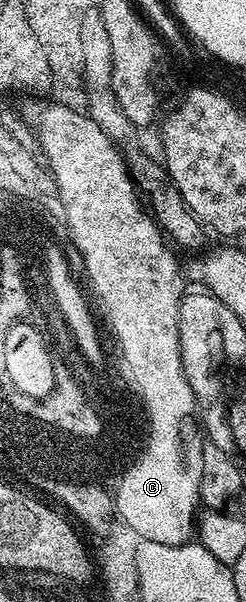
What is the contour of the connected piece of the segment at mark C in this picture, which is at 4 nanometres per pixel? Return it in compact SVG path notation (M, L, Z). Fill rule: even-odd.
M31 97L28 100L28 103L23 107L24 120L22 122L29 128L34 142L37 145L39 142L40 148L38 147L38 150L41 152L47 167L50 168L52 177L56 179L57 199L62 204L67 205L67 220L69 220L71 231L75 231L75 239L79 242L79 247L83 247L83 256L87 259L87 267L91 267L93 290L96 293L96 297L101 300L101 309L109 317L109 325L117 332L119 351L125 353L127 374L131 375L133 381L140 387L143 399L147 399L151 415L155 415L155 435L151 435L151 443L147 446L139 467L132 469L131 475L126 477L123 491L118 493L118 501L123 507L123 516L125 517L125 521L132 523L133 529L137 529L142 536L149 537L149 540L157 541L160 545L181 545L182 543L192 542L193 535L191 535L191 530L194 532L197 527L197 515L196 517L194 515L195 506L199 507L201 503L199 482L201 481L202 473L203 435L201 434L201 427L195 424L195 419L191 416L195 411L195 407L197 407L196 394L192 390L192 384L188 382L183 374L181 363L177 361L176 315L179 311L179 303L185 294L185 287L183 287L183 271L179 268L178 261L175 260L174 253L176 254L176 252L173 250L172 244L165 238L159 224L156 223L154 215L145 206L144 200L135 186L135 180L131 177L128 160L125 158L125 155L123 159L122 153L119 152L122 150L103 132L101 125L97 125L97 121L93 121L90 115L83 111L69 109L63 103L56 103L54 101L44 102L39 97Z

